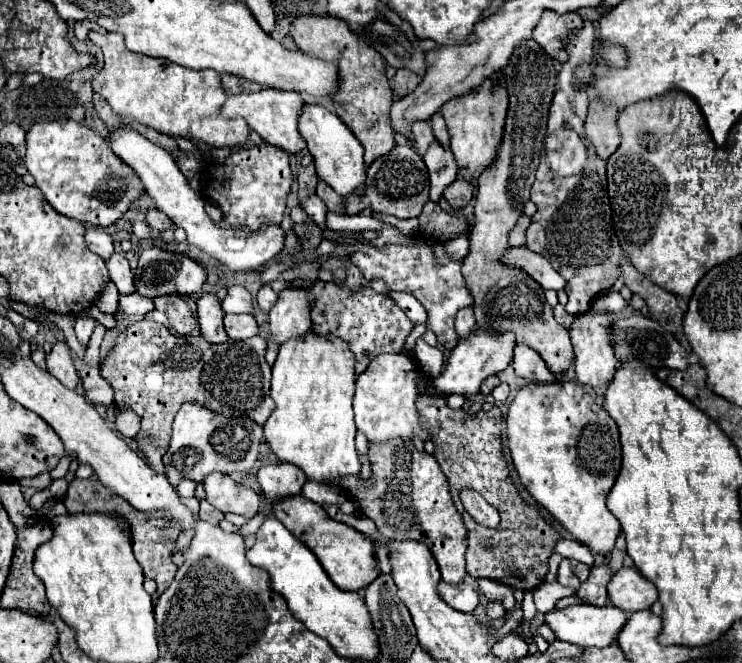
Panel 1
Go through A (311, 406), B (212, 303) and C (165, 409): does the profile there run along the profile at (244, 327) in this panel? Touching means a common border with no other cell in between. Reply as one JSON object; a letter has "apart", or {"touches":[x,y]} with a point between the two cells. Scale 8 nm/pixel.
{"A":"apart","B":{"touches":[224,327]},"C":{"touches":[243,339]}}

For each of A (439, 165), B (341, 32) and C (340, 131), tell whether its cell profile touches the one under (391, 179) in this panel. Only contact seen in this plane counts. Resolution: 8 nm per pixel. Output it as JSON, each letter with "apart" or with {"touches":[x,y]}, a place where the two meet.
{"A":{"touches":[428,177]},"B":{"touches":[382,155]},"C":{"touches":[364,186]}}

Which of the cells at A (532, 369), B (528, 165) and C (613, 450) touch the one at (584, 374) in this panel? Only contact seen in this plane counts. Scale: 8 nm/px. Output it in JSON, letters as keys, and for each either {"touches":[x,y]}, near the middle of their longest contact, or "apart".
{"A":"apart","B":{"touches":[571,345]},"C":{"touches":[583,385]}}

